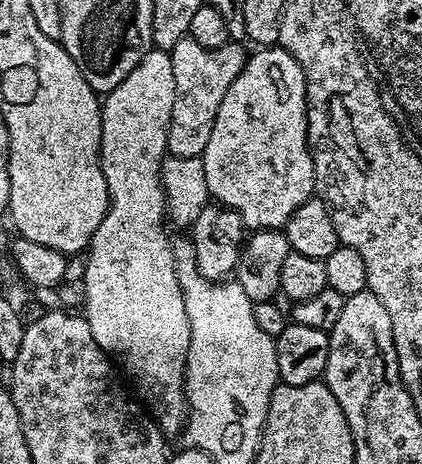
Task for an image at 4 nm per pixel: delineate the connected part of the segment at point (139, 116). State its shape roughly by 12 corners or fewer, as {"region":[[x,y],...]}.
{"region":[[174,66],[103,97],[82,312],[168,438],[190,318],[160,164]]}

